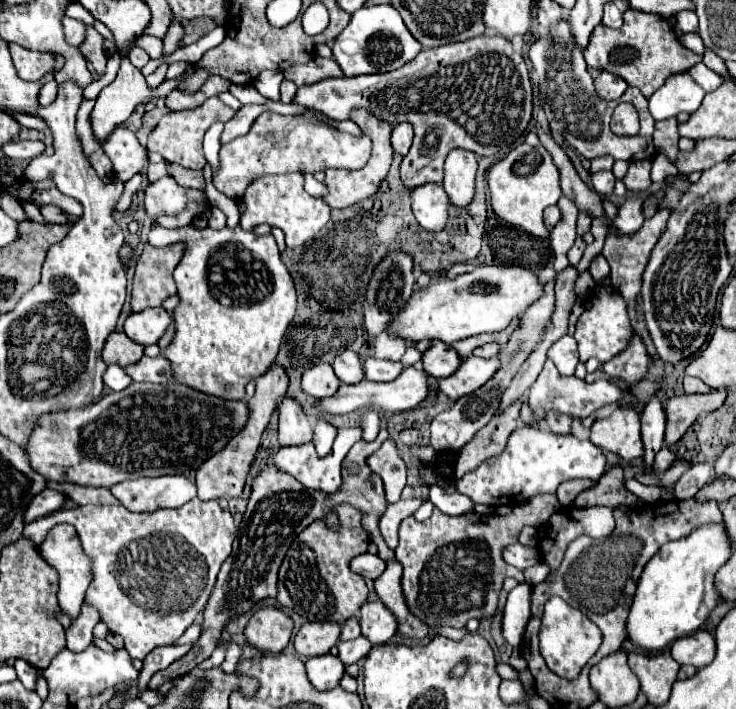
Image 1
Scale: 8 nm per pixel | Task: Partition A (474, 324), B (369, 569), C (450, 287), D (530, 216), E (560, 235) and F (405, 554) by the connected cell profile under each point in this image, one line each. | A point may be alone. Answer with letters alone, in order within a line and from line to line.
A C
B
D
E
F

